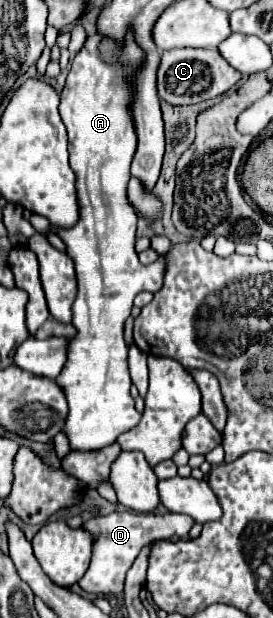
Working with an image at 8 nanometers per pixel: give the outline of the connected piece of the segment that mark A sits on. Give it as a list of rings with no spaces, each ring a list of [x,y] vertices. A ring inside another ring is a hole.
[[[128,33],[124,49],[120,51],[120,65],[106,65],[98,57],[100,35],[86,39],[84,47],[72,59],[66,85],[60,93],[60,117],[68,129],[68,151],[70,167],[76,173],[76,191],[78,191],[78,221],[64,229],[50,224],[50,231],[56,233],[66,243],[66,253],[74,259],[76,277],[78,277],[78,295],[72,305],[72,325],[76,335],[68,339],[68,359],[62,373],[56,377],[56,383],[66,395],[68,417],[62,427],[62,433],[70,441],[72,451],[96,451],[118,439],[124,431],[132,429],[140,421],[140,413],[130,395],[130,375],[128,375],[128,347],[124,343],[124,321],[130,317],[132,301],[140,291],[158,291],[162,287],[164,259],[160,257],[152,265],[142,265],[134,249],[136,241],[136,223],[138,215],[128,199],[128,181],[130,181],[130,161],[136,151],[134,123],[130,119],[130,87],[128,79],[138,69],[144,59],[142,49],[134,43]]]

